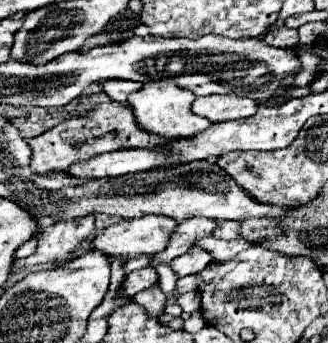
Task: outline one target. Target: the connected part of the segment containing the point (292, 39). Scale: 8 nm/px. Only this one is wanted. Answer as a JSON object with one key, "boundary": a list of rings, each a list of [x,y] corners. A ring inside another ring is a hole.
{"boundary":[[[281,27],[277,31],[269,31],[263,35],[263,41],[267,41],[267,45],[271,47],[295,47],[299,37],[297,37],[297,31],[295,29],[289,29],[289,27]]]}

